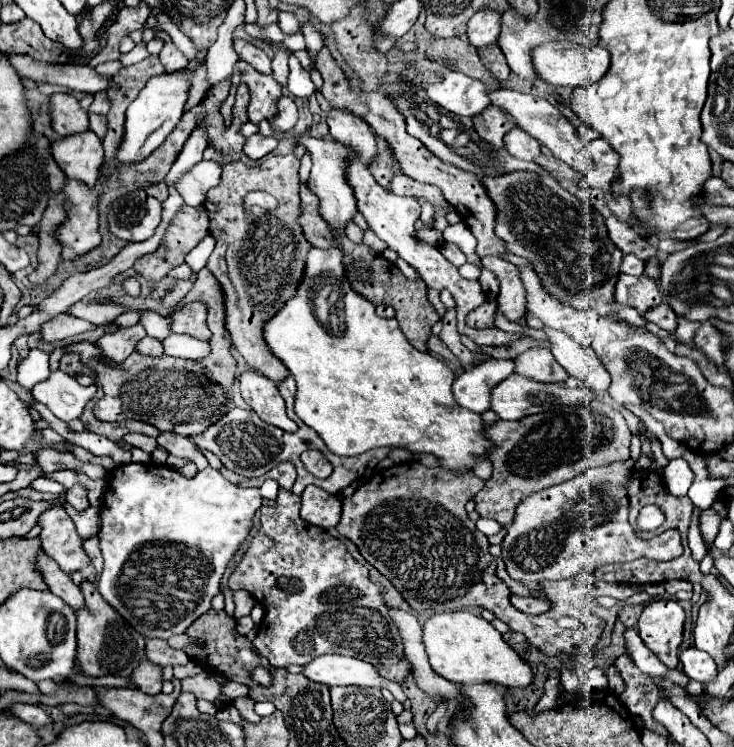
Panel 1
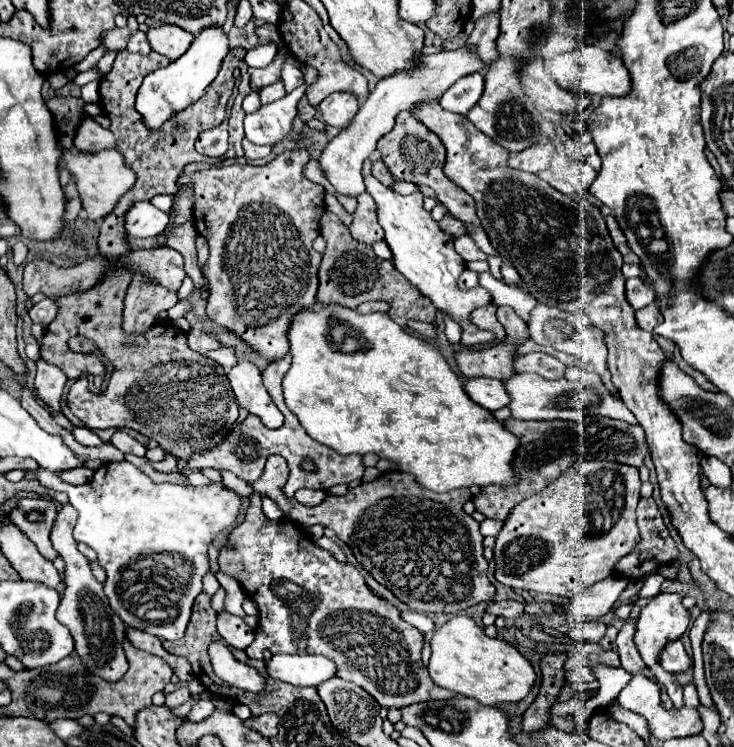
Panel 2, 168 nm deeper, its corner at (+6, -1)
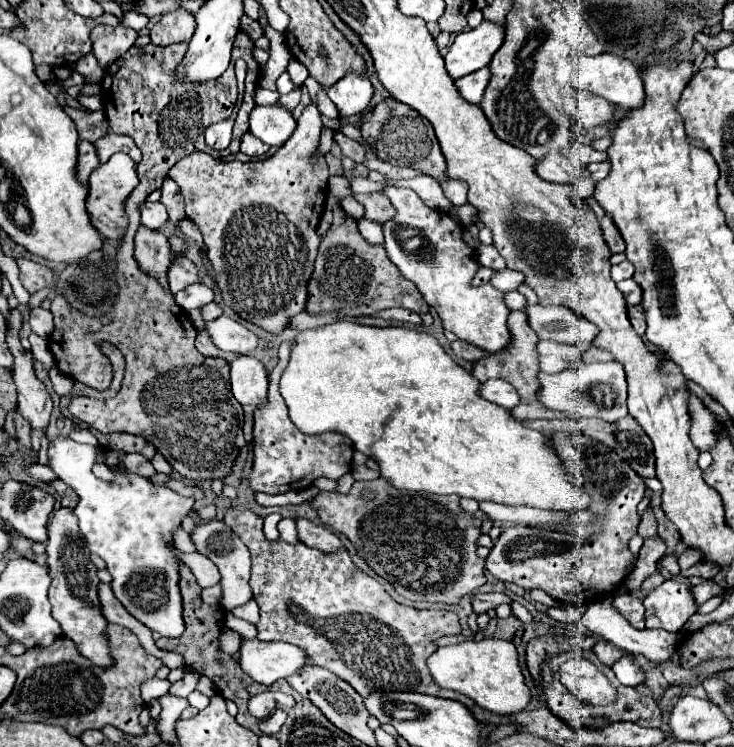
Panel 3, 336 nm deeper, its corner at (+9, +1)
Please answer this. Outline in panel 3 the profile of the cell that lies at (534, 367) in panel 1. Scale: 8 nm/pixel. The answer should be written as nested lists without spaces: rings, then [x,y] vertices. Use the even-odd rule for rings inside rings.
[[[540,340],[538,344],[538,354],[540,354],[540,370],[554,374],[570,368],[570,364],[580,360],[580,354],[592,348],[592,344],[578,344],[578,346],[568,346],[560,344],[554,340]]]

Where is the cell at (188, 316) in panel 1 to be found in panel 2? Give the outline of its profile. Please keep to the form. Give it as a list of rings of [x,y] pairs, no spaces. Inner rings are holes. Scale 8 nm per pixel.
[[[195,328],[187,332],[187,344],[189,344],[191,350],[195,350],[195,352],[199,352],[199,354],[205,354],[205,352],[209,352],[209,350],[217,350],[217,348],[221,346],[219,342],[215,342],[213,336],[207,336],[205,332],[195,330]]]

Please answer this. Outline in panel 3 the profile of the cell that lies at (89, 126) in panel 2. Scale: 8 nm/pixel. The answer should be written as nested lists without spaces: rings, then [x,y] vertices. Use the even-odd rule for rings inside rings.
[[[106,134],[106,138],[100,138],[96,142],[98,146],[98,156],[100,156],[100,162],[108,162],[112,154],[116,152],[126,152],[136,164],[142,160],[142,152],[140,148],[134,144],[134,140],[130,136],[120,136],[120,134]]]

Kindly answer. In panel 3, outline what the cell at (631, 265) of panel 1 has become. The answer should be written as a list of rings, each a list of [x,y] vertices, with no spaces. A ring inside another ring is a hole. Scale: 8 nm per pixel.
[[[622,262],[618,266],[612,266],[612,280],[614,282],[620,282],[620,280],[626,280],[626,278],[632,278],[634,274],[634,266],[630,266],[630,262]]]

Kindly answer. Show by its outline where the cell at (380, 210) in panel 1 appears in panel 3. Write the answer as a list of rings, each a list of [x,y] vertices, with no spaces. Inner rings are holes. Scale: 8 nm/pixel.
[[[388,188],[384,194],[396,208],[396,218],[384,224],[384,246],[402,276],[420,290],[428,306],[432,306],[442,318],[444,328],[454,332],[460,340],[482,348],[488,354],[506,350],[512,338],[506,326],[510,310],[504,304],[504,294],[490,283],[472,286],[472,278],[480,264],[474,250],[462,238],[464,228],[460,222],[446,212],[428,208],[414,190]]]

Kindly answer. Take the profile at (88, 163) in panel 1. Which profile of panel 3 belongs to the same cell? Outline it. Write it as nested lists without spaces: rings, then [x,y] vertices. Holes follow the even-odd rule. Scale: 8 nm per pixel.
[[[114,154],[106,164],[100,164],[94,174],[90,174],[90,196],[88,196],[88,210],[92,214],[92,222],[96,230],[110,240],[120,242],[128,228],[126,224],[126,200],[132,190],[138,186],[136,164],[130,160],[128,154]]]

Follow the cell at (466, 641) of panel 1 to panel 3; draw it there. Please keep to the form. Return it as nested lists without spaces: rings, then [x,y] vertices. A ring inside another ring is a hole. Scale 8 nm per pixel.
[[[484,638],[480,642],[472,640],[454,646],[442,646],[428,658],[428,668],[438,686],[472,698],[480,708],[488,712],[508,716],[522,712],[530,702],[530,688],[524,684],[518,652],[512,642]]]

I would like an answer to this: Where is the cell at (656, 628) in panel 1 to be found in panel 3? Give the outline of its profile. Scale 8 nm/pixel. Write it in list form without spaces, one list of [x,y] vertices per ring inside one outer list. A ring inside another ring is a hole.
[[[674,578],[664,580],[656,590],[652,590],[644,598],[644,606],[646,628],[662,628],[666,632],[678,632],[698,610],[690,586]]]

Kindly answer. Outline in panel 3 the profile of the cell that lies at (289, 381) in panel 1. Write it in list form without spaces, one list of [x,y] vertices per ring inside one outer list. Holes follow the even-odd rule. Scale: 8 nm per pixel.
[[[282,342],[278,354],[278,366],[270,374],[270,388],[268,388],[268,402],[254,412],[254,468],[250,474],[250,486],[256,492],[266,494],[282,494],[290,490],[304,490],[316,478],[326,476],[338,480],[342,474],[350,470],[352,464],[352,442],[340,432],[324,432],[308,436],[300,432],[288,416],[288,408],[284,398],[278,392],[278,384],[282,372],[290,360],[290,342]]]

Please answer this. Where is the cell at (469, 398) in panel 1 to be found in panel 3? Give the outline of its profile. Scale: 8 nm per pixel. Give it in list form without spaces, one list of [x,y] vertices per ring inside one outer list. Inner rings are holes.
[[[490,380],[490,382],[484,382],[482,388],[480,388],[480,394],[486,400],[490,400],[490,402],[494,402],[498,406],[504,406],[508,410],[512,410],[514,406],[520,404],[518,392],[506,380]]]

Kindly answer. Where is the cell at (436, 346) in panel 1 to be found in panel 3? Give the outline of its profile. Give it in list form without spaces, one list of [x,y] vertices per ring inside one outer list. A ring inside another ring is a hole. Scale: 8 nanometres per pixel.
[[[390,308],[390,310],[384,310],[384,312],[376,312],[374,318],[384,318],[384,320],[396,320],[396,322],[408,322],[408,324],[414,324],[414,326],[420,326],[422,324],[422,318],[406,308]]]

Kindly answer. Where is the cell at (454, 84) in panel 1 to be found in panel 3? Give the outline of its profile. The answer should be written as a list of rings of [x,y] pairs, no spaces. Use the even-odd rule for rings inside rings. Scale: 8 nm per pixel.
[[[482,68],[474,74],[468,74],[468,76],[462,76],[456,80],[458,84],[458,90],[460,90],[460,96],[468,102],[482,102],[484,98],[484,90],[488,86],[488,78],[490,78],[490,68]]]

